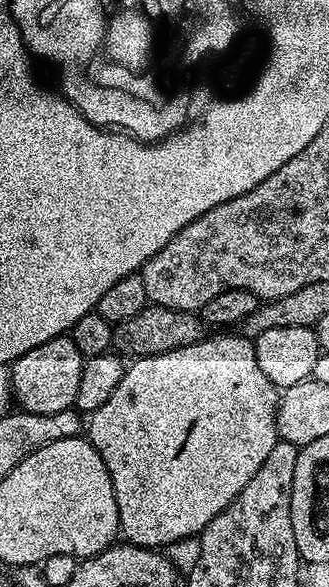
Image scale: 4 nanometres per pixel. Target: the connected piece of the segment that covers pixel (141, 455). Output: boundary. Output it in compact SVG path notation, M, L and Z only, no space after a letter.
M209 335L191 347L179 347L163 355L136 358L119 379L119 387L111 391L111 399L107 399L103 407L88 414L87 440L93 444L95 451L99 451L107 467L107 475L111 475L111 487L115 491L115 503L119 507L119 523L121 524L119 533L126 542L141 545L145 549L161 551L175 544L179 539L197 537L207 527L207 523L211 523L211 519L215 519L215 515L223 512L236 499L239 491L243 491L243 487L251 483L251 475L255 475L255 471L259 471L259 467L263 467L263 462L271 455L275 443L279 440L277 436L279 390L259 368L259 359L255 359L253 341L244 335L236 336L212 337Z

